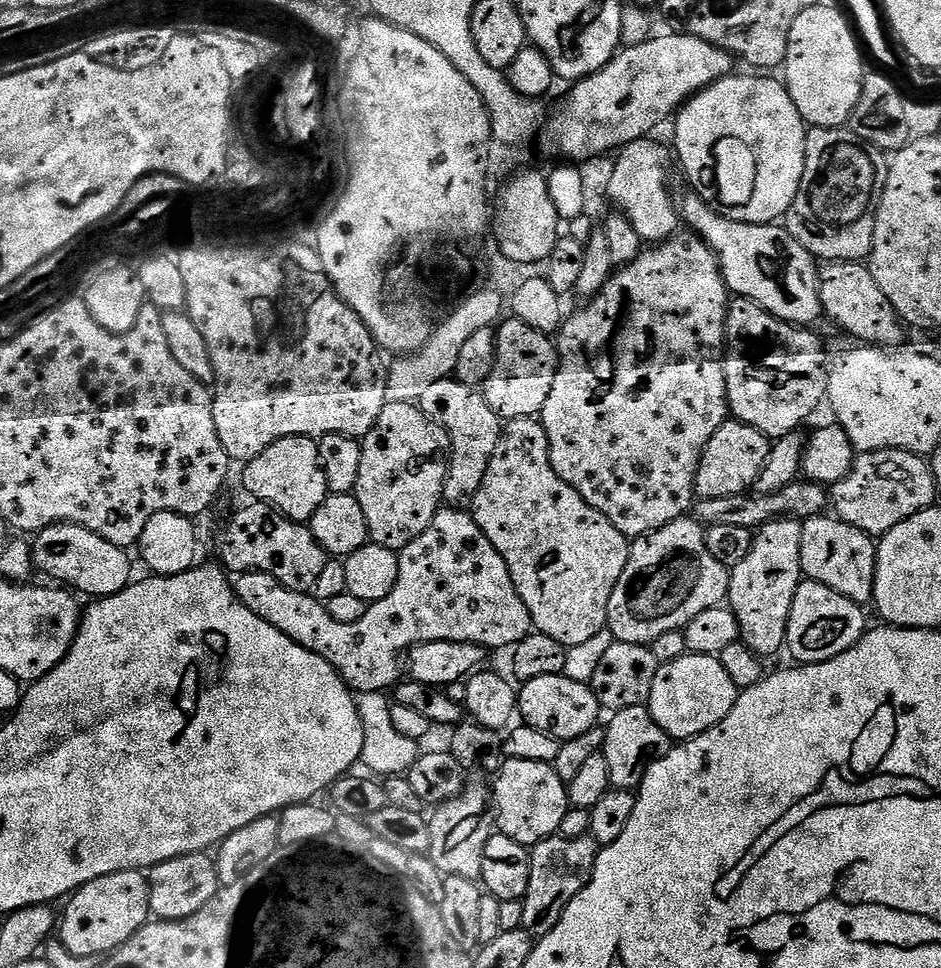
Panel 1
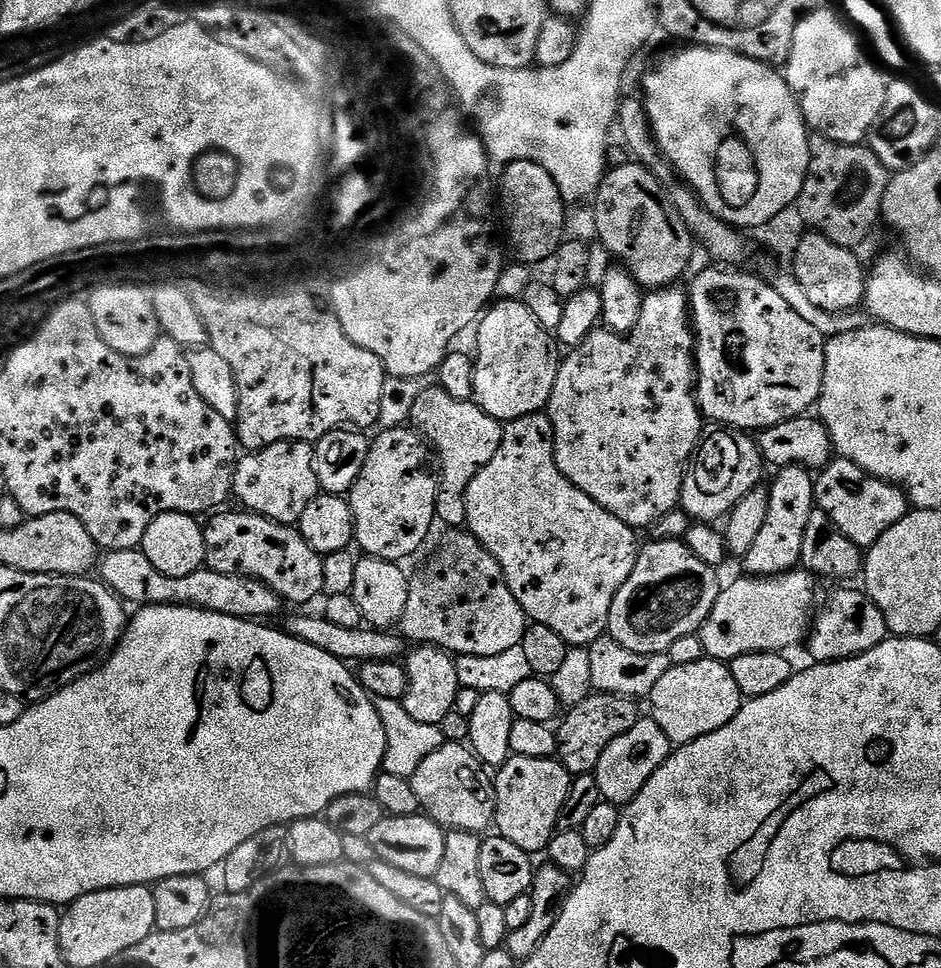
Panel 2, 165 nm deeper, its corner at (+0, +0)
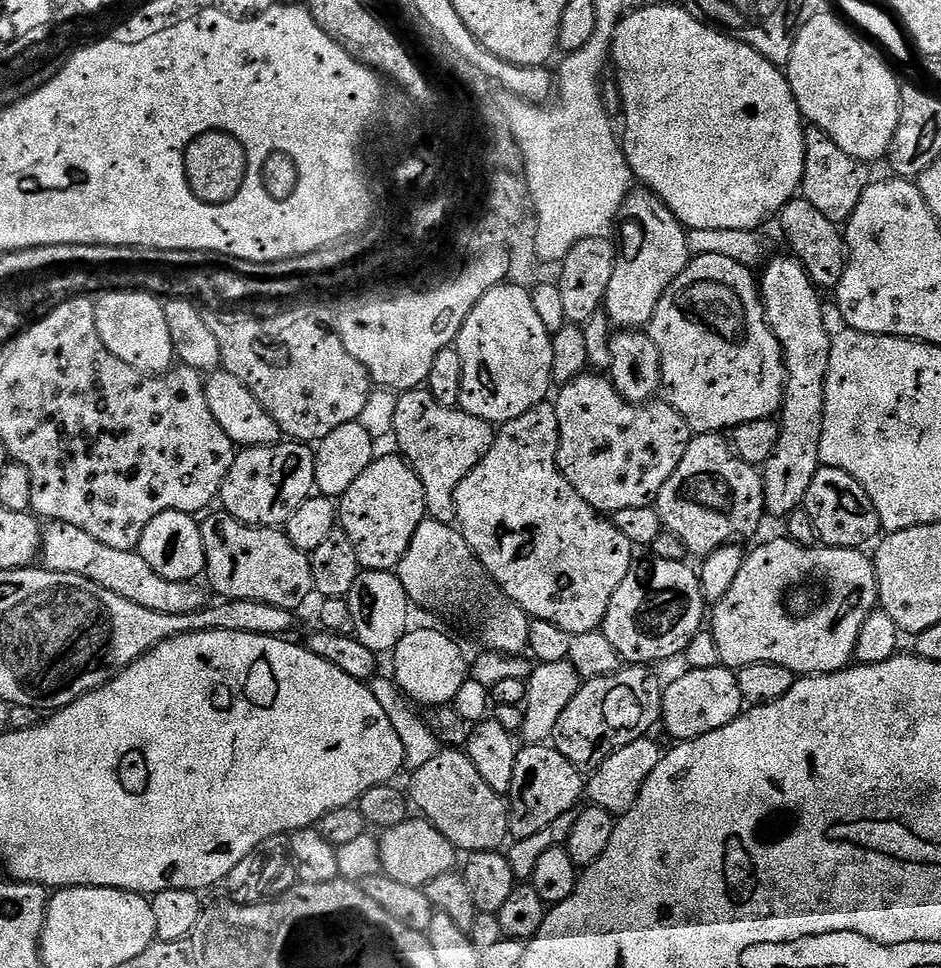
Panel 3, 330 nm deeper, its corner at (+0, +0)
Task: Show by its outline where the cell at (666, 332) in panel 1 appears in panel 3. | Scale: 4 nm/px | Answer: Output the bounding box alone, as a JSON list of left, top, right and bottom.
[554,374,693,514]

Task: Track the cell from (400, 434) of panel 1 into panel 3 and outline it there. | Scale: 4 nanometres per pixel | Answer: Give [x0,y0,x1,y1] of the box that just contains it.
[338,454,426,572]

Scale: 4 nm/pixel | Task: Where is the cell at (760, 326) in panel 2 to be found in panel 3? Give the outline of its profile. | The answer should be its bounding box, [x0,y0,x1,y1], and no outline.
[646,254,786,434]

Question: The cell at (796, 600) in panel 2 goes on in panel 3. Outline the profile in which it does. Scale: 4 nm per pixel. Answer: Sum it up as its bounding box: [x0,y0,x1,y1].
[710,538,878,677]

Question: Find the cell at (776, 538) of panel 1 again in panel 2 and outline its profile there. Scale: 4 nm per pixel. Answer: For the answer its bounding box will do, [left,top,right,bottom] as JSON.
[742,466,816,578]

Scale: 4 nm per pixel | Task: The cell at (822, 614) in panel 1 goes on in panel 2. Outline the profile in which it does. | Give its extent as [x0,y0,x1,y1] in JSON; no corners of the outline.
[806,588,889,661]

